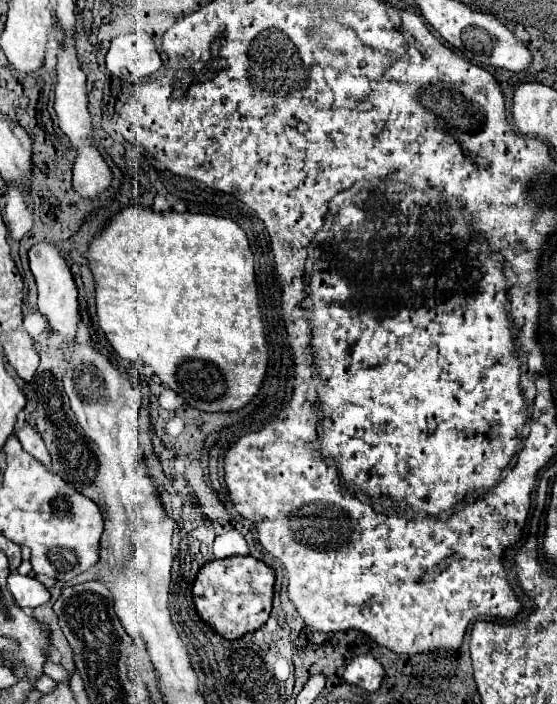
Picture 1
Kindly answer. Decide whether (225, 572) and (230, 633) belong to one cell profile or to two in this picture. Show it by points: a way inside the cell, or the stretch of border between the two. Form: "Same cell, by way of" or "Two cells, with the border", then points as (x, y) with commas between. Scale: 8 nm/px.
Same cell, by way of (217, 602)

